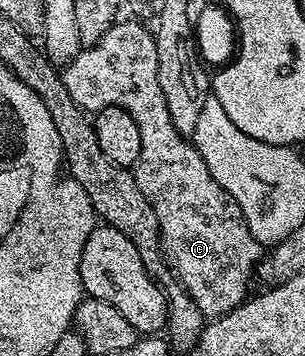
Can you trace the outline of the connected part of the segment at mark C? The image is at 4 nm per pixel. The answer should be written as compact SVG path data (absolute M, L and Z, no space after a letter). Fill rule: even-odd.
M116 21L109 32L97 40L97 44L83 48L71 62L64 65L61 77L69 96L73 96L75 103L84 110L102 110L105 105L103 94L111 94L110 105L125 108L129 116L137 120L137 132L141 132L141 156L133 167L133 173L141 192L145 192L149 204L157 212L159 241L164 255L193 304L201 308L204 319L214 320L222 314L233 312L242 302L247 301L247 285L261 261L261 244L249 232L239 205L209 172L195 145L179 134L177 128L173 128L169 104L165 104L165 96L157 80L157 44L154 33L148 27L146 30L142 21L123 21Z

